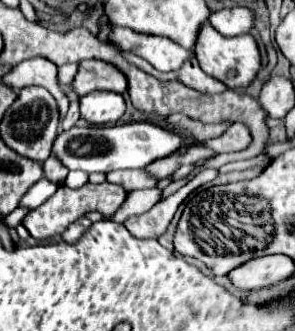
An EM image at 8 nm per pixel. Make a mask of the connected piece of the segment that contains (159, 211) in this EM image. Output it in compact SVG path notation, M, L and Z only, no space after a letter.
M205 169L205 171L201 171L201 173L199 173L193 181L189 181L185 187L181 187L181 189L175 191L173 195L161 199L151 211L147 211L147 213L143 213L143 215L139 215L139 217L129 217L129 219L125 221L127 229L131 229L131 233L133 233L135 237L139 237L139 239L157 239L157 237L161 237L161 235L167 231L167 227L169 227L169 223L171 223L171 219L173 219L177 207L185 201L185 197L187 197L191 191L195 191L197 187L201 187L203 183L213 181L215 177L217 177L217 171L215 171L215 169Z

